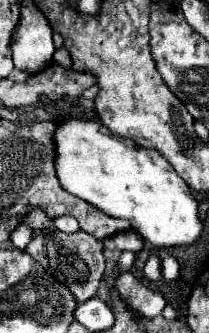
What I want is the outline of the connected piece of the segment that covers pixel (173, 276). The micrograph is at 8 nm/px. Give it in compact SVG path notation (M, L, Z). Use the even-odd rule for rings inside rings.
M166 256L161 264L162 276L167 281L178 281L180 277L180 266L173 256Z

